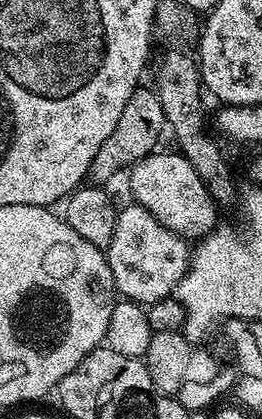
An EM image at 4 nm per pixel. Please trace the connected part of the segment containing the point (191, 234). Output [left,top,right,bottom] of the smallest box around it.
[129,150,219,242]

